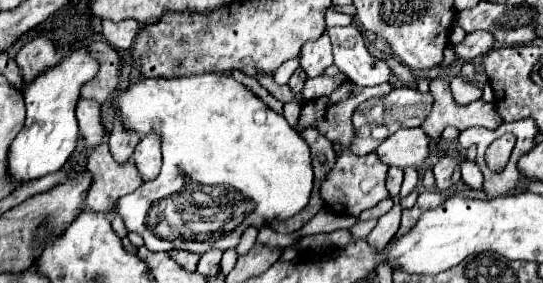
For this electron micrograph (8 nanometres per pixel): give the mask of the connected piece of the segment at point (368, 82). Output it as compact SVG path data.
M327 28L327 32L329 32L331 42L333 42L335 66L337 66L345 76L349 76L355 84L359 84L359 86L377 86L377 84L383 84L383 82L389 82L389 80L391 80L391 68L387 66L385 60L375 58L375 56L367 50L365 40L363 40L359 28Z

